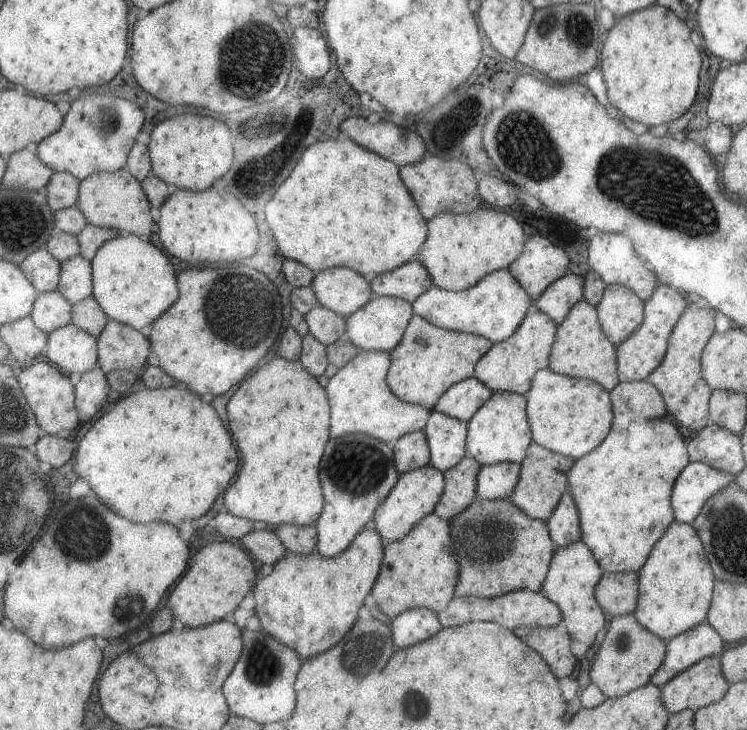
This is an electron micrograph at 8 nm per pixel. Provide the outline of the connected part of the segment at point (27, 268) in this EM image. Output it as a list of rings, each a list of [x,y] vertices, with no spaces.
[[[46,248],[30,254],[20,267],[40,293],[57,291],[61,285],[62,262]]]

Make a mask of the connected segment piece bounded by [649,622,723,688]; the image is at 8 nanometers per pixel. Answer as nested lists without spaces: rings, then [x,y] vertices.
[[[703,622],[666,643],[666,654],[660,668],[649,683],[661,688],[676,674],[701,659],[718,657],[723,652],[723,641],[707,622]]]

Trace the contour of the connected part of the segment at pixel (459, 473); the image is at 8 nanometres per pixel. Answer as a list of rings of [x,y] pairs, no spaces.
[[[463,457],[457,465],[445,472],[445,488],[442,498],[435,505],[435,514],[449,522],[465,510],[477,498],[477,478],[481,464],[474,458]]]

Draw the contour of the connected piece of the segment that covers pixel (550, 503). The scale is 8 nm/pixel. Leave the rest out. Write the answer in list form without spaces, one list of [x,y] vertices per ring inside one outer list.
[[[531,441],[527,446],[526,455],[519,464],[520,472],[517,484],[508,499],[527,516],[546,521],[559,502],[560,496],[568,488],[566,474],[573,461],[572,458],[551,452]]]

